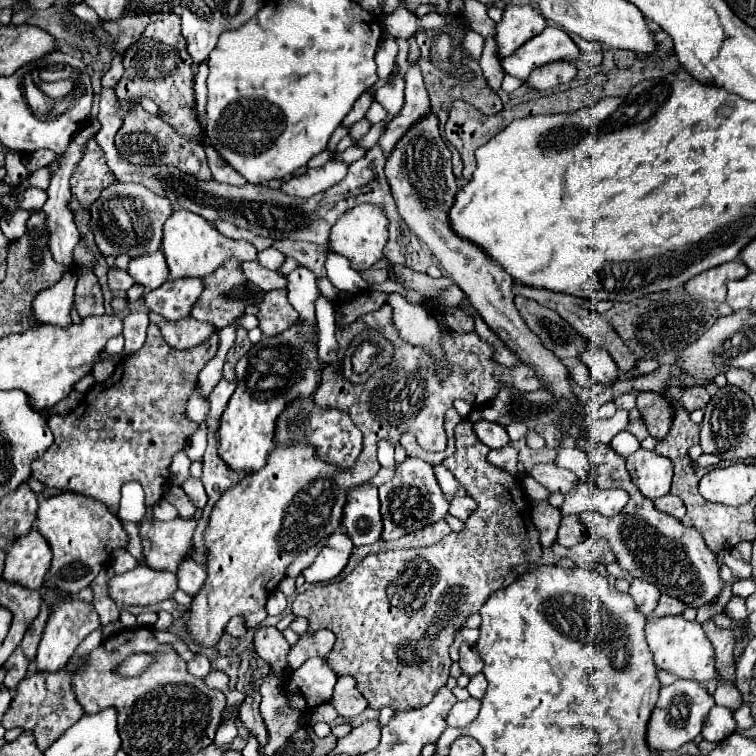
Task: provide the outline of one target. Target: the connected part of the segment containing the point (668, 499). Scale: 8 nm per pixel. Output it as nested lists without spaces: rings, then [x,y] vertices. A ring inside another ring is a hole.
[[[674,494],[660,496],[654,504],[656,504],[658,510],[662,510],[662,512],[666,512],[666,514],[670,514],[670,516],[676,516],[678,520],[682,520],[682,516],[686,514],[684,502],[682,502],[678,496],[674,496]]]

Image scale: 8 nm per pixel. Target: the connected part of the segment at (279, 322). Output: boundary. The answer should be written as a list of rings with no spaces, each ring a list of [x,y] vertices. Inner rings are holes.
[[[258,290],[262,296],[262,302],[258,302],[258,328],[264,336],[276,336],[278,332],[284,332],[294,318],[298,318],[298,312],[288,302],[286,290],[272,290],[264,292]]]

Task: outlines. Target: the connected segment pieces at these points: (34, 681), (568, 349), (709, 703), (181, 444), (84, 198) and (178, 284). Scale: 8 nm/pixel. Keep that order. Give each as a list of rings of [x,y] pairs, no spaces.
[[[84,656],[74,670],[68,670],[68,666],[56,670],[56,672],[46,672],[46,670],[34,670],[32,674],[28,674],[16,690],[14,700],[10,702],[6,714],[2,716],[2,726],[4,728],[24,728],[24,730],[32,730],[38,742],[40,750],[46,750],[54,740],[58,740],[66,728],[70,728],[72,724],[76,724],[80,720],[80,716],[84,714],[80,702],[74,696],[72,690],[72,678],[76,674],[82,672],[82,668],[86,668],[88,664],[88,656]]]
[[[516,296],[516,308],[520,310],[528,328],[542,340],[542,344],[552,350],[560,360],[576,358],[578,352],[586,346],[586,340],[580,338],[574,328],[562,320],[556,312],[546,306],[540,306],[526,296]]]
[[[676,680],[672,686],[660,688],[660,698],[648,724],[648,746],[652,750],[676,750],[686,742],[693,741],[701,733],[706,716],[714,704],[716,702],[708,690],[692,680]]]
[[[148,324],[146,342],[144,346],[124,356],[116,364],[113,374],[101,385],[94,385],[96,390],[91,390],[95,402],[84,402],[78,408],[74,408],[70,414],[48,420],[48,426],[54,434],[54,444],[46,450],[46,454],[32,464],[32,476],[38,478],[46,486],[56,488],[68,488],[76,494],[92,496],[100,502],[104,502],[114,516],[118,516],[118,504],[120,504],[120,488],[126,482],[140,482],[146,492],[146,506],[154,506],[162,494],[164,486],[170,480],[170,464],[176,452],[184,450],[190,436],[198,430],[198,424],[188,420],[186,416],[186,402],[194,388],[194,382],[198,380],[198,372],[214,358],[218,350],[218,334],[212,334],[206,342],[188,348],[188,350],[176,350],[166,344],[162,338],[162,332],[156,324]]]
[[[96,138],[86,142],[82,160],[76,164],[76,170],[70,178],[70,188],[82,210],[90,210],[100,192],[112,184],[118,184],[116,176],[110,172],[102,148],[96,144]]]
[[[202,278],[166,280],[160,288],[144,294],[144,304],[168,320],[180,320],[190,314],[190,308],[202,294]]]

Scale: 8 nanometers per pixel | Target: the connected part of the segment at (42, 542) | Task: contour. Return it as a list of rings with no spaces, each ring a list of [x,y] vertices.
[[[32,528],[26,536],[14,540],[6,554],[4,578],[26,588],[40,590],[46,582],[46,572],[52,564],[52,550],[46,538]]]

